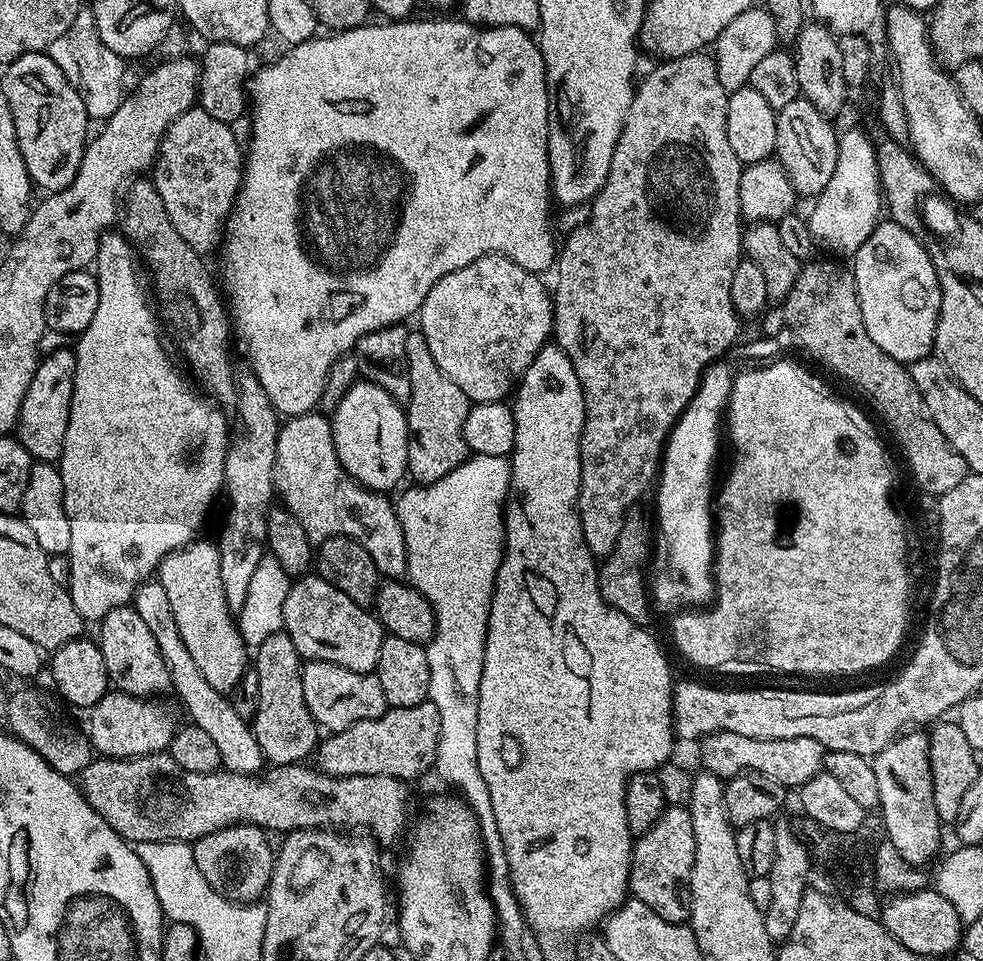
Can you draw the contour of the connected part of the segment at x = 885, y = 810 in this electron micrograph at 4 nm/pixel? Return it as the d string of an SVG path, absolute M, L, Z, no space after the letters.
M905 730L891 740L888 745L871 757L872 769L874 770L874 779L878 781L878 813L884 819L883 835L906 862L924 866L927 860L935 861L937 859L936 851L940 848L940 827L942 821L938 814L938 806L934 798L934 774L932 773L932 757L934 755L934 744L924 730Z

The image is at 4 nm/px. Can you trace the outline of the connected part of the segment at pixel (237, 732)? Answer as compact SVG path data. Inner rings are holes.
M145 582L136 589L136 595L130 601L138 618L150 626L150 634L154 634L154 642L158 642L158 650L162 654L162 662L166 662L166 670L170 674L170 688L178 699L184 703L188 711L187 719L197 724L218 746L220 763L229 772L241 772L243 776L259 773L266 761L258 742L254 738L249 721L238 718L231 699L227 695L214 690L206 678L202 678L202 670L198 670L194 658L190 658L190 650L186 650L186 642L178 634L178 626L174 626L174 612L170 610L170 602L166 599L166 590L162 590L159 582Z

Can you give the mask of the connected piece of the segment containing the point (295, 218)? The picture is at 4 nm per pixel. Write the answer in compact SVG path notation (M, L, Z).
M409 18L395 22L369 22L359 28L346 28L333 31L331 34L317 35L315 38L291 45L285 56L277 58L273 64L268 64L261 70L258 76L253 75L250 80L250 116L252 112L252 141L246 144L246 159L242 164L242 179L240 191L236 193L236 200L232 206L232 213L227 218L222 233L223 251L228 251L228 257L224 260L224 288L228 291L227 299L230 301L230 316L234 321L234 336L240 339L244 347L244 356L247 367L262 382L262 390L270 398L270 402L276 407L277 413L291 418L301 416L303 412L313 411L319 405L322 386L326 382L326 374L330 366L340 356L351 353L363 336L374 330L382 330L391 324L404 324L408 319L419 313L422 302L430 290L434 290L434 282L446 278L454 270L462 270L462 266L470 266L483 256L505 256L510 258L522 270L544 274L551 269L558 259L557 241L552 241L552 232L548 229L548 200L550 204L550 177L548 175L548 79L546 78L546 66L540 53L539 43L534 39L533 33L524 32L514 26L502 26L490 28L469 24L463 18L457 20L416 20Z

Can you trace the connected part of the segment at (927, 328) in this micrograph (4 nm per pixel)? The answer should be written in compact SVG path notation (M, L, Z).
M885 219L862 242L851 265L856 279L858 302L866 334L874 338L890 358L907 366L913 360L923 360L933 351L936 320L940 316L940 283L921 237L908 232L891 219Z

